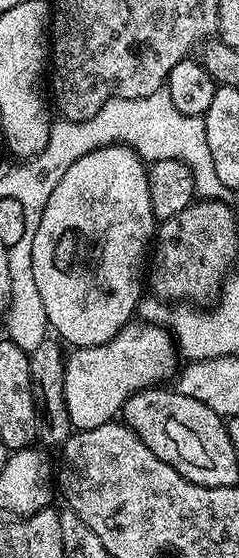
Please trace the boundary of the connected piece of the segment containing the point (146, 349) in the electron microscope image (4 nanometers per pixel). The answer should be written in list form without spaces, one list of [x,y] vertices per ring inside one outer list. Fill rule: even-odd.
[[[129,322],[110,341],[102,345],[77,347],[67,355],[65,364],[65,406],[68,408],[69,420],[73,429],[91,430],[104,423],[113,421],[120,413],[127,399],[140,389],[147,389],[177,371],[178,353],[173,335],[159,325],[147,325],[140,322]]]

